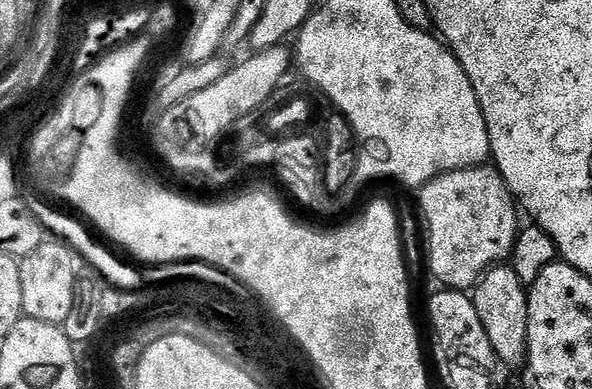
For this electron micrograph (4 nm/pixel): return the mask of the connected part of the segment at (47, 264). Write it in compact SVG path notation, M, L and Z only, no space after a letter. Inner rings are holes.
M59 239L45 240L30 255L19 258L22 279L22 314L29 321L63 326L70 307L76 302L76 286L81 280L81 262L69 244Z

